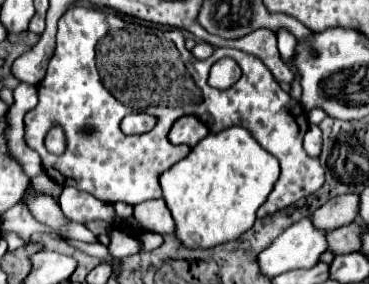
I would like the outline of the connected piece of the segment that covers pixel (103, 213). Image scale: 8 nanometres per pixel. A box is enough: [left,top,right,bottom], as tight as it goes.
[59,187,119,227]

